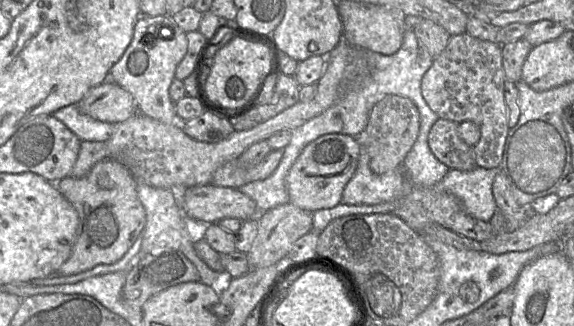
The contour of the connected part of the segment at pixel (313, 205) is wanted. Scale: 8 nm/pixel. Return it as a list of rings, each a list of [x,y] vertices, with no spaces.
[[[326,134],[309,143],[286,176],[289,202],[312,214],[341,203],[343,190],[356,171],[359,154],[358,139],[345,134]]]

